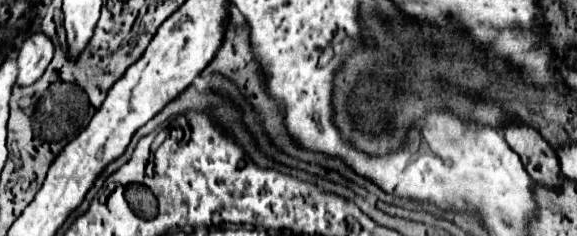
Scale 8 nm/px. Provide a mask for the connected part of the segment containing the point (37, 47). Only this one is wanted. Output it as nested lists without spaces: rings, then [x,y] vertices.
[[[33,32],[21,46],[19,50],[19,76],[17,76],[17,84],[19,86],[29,86],[33,84],[37,78],[41,78],[41,74],[45,72],[45,68],[49,66],[51,58],[53,58],[53,42],[47,34]]]

